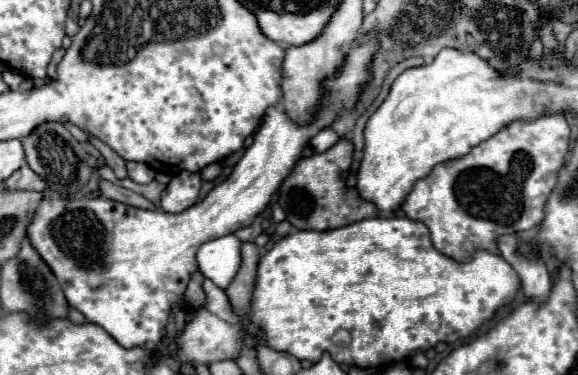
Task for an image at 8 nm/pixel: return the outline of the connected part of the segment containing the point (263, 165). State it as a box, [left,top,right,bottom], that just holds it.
[27,34,379,350]

